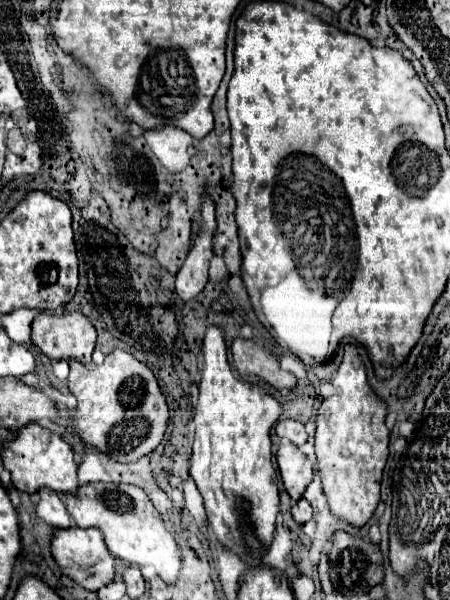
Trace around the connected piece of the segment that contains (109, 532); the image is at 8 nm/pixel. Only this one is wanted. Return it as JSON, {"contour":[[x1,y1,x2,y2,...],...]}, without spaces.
{"contour":[[107,482,85,484,75,496,67,494,67,510,79,528,99,528,105,534,107,548,113,556,131,566,153,566,167,584,177,582,181,570,181,548,167,530,161,512,139,486]]}

